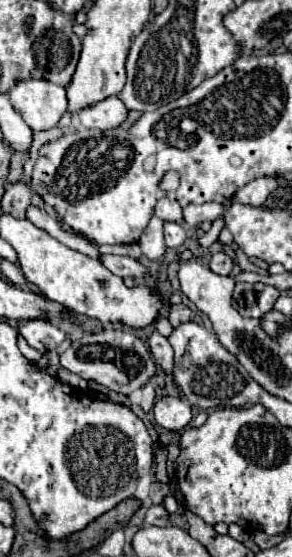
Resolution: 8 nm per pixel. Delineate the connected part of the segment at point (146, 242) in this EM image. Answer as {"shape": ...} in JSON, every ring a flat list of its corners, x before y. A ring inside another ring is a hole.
{"shape":[[151,217,147,229,143,231,141,239,139,239,141,251,147,259,159,259,165,253,165,241,163,241,163,221,159,217]]}

